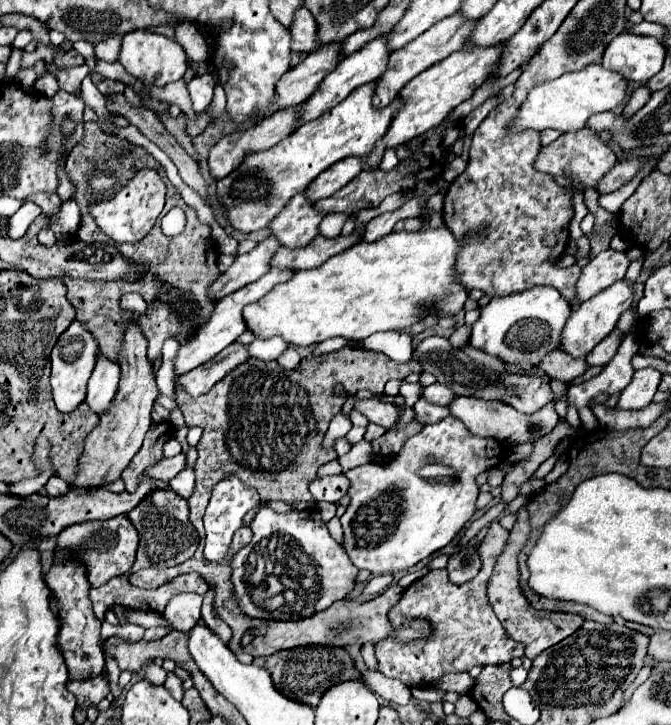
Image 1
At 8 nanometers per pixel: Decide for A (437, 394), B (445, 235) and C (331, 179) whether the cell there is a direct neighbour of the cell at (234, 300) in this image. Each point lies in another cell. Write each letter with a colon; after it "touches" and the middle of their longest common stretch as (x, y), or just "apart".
A: apart
B: touches (260, 298)
C: apart

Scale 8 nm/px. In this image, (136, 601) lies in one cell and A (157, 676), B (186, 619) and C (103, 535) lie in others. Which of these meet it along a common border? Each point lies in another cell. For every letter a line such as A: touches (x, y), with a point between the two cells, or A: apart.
A: apart
B: touches (180, 593)
C: touches (106, 582)

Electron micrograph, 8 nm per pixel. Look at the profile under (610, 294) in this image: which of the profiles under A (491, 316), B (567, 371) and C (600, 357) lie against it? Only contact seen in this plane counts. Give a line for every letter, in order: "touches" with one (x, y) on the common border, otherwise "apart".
A: touches (564, 326)
B: touches (570, 355)
C: touches (601, 341)

